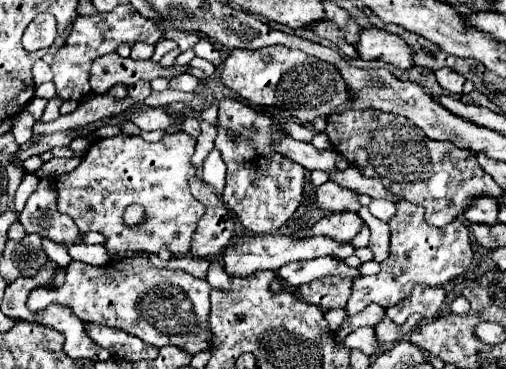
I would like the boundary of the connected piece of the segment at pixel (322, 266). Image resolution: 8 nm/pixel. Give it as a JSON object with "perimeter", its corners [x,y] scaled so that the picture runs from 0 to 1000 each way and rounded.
{"perimeter":[[[625,696],[625,702],[601,702],[585,713],[569,713],[553,724],[549,751],[569,772],[569,778],[589,778],[621,756],[636,756],[648,745],[668,745],[668,751],[688,751],[704,756],[711,745],[708,729],[688,724],[676,702],[660,696]]]}

